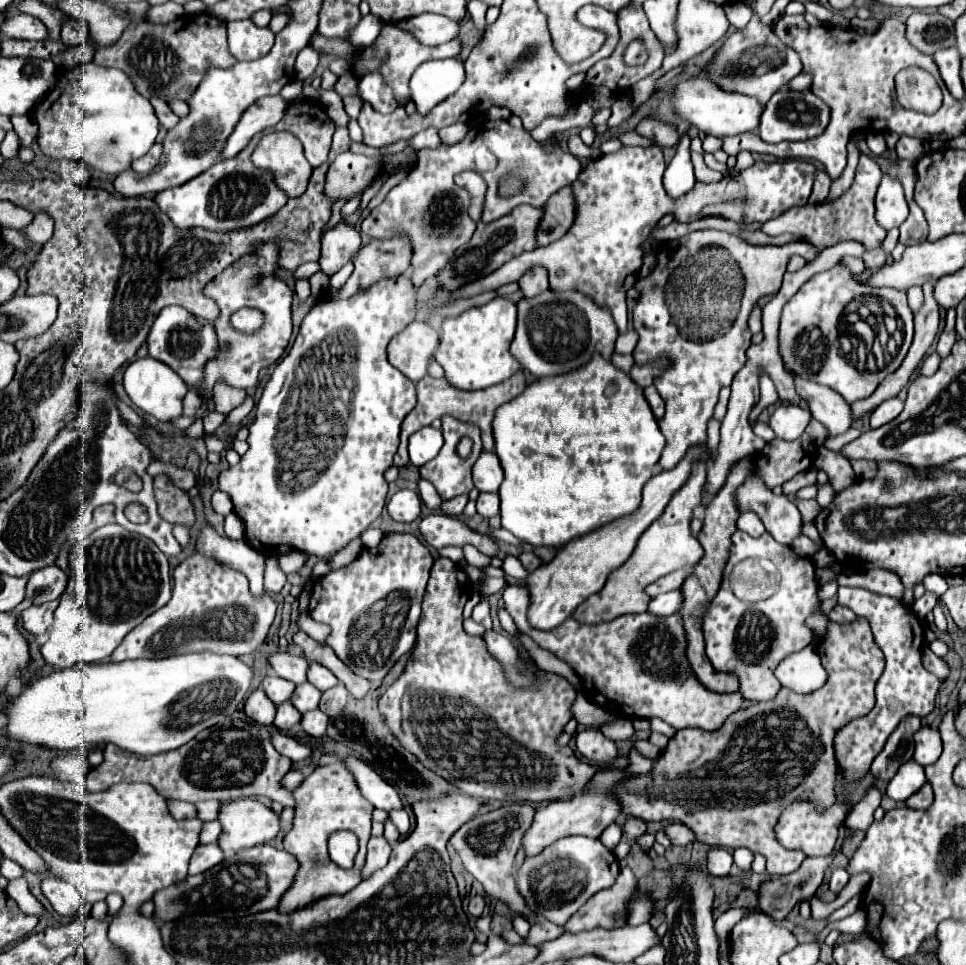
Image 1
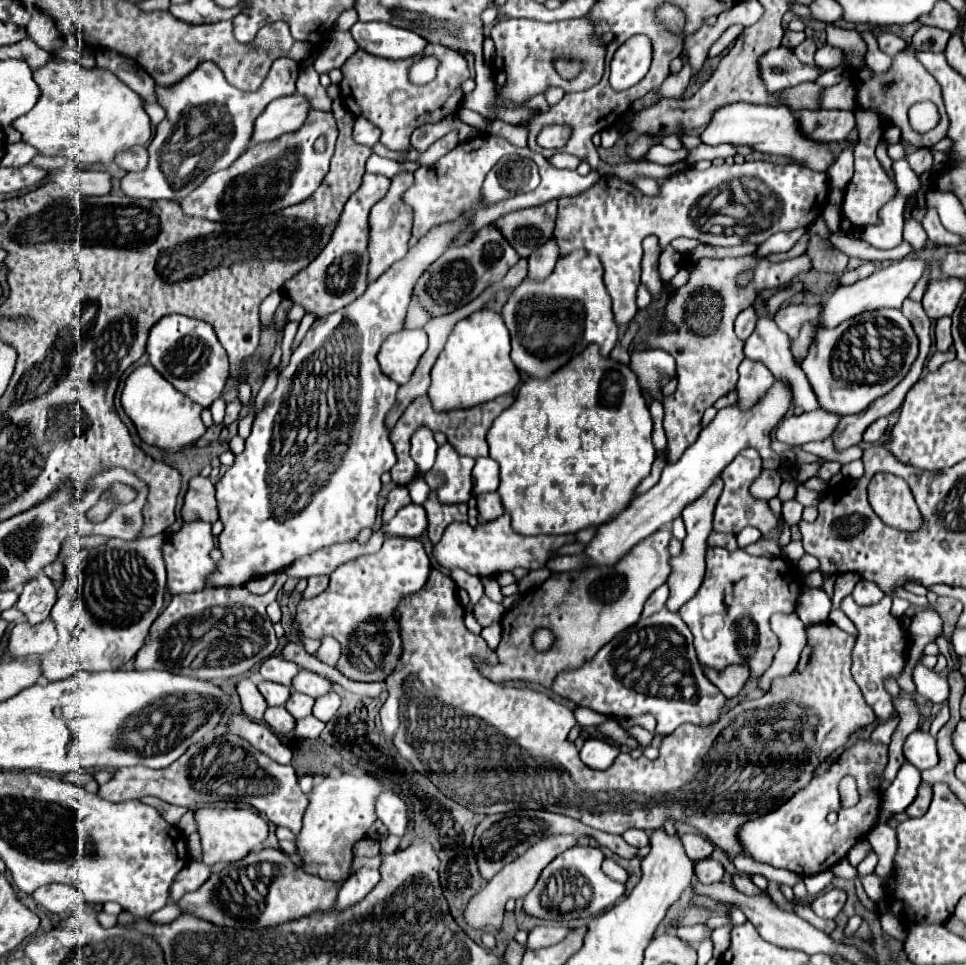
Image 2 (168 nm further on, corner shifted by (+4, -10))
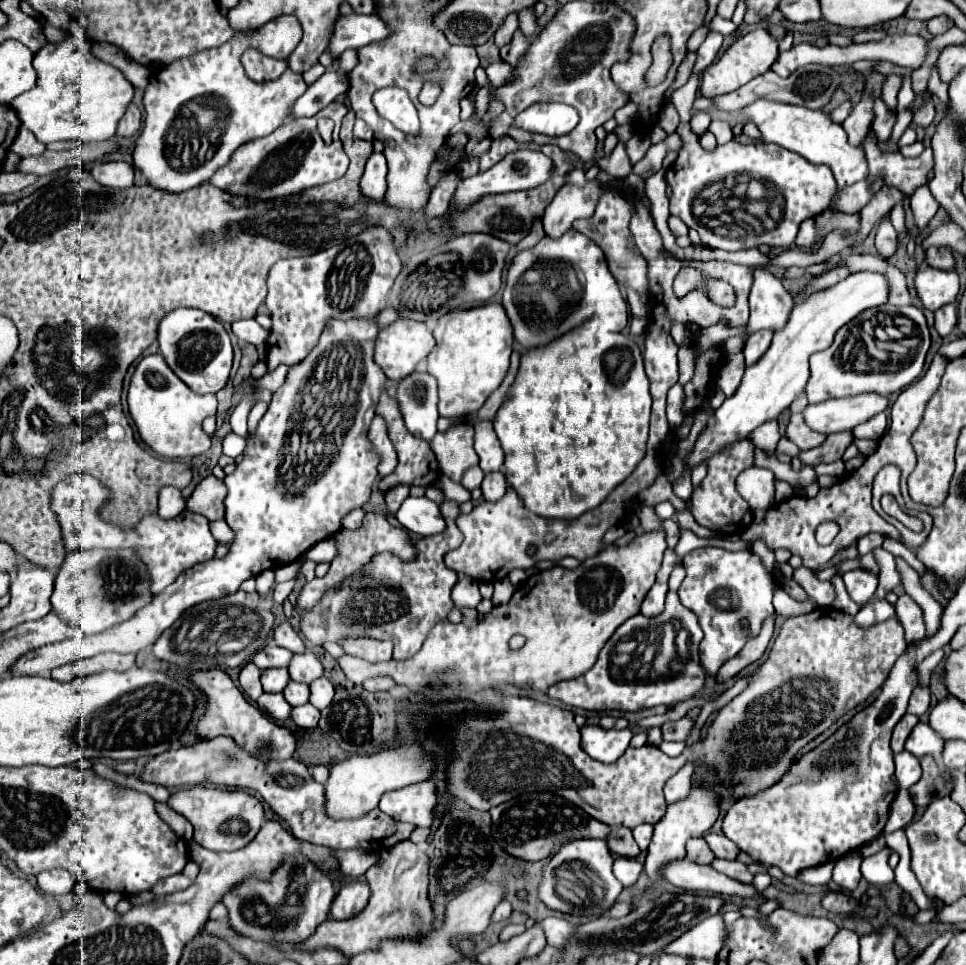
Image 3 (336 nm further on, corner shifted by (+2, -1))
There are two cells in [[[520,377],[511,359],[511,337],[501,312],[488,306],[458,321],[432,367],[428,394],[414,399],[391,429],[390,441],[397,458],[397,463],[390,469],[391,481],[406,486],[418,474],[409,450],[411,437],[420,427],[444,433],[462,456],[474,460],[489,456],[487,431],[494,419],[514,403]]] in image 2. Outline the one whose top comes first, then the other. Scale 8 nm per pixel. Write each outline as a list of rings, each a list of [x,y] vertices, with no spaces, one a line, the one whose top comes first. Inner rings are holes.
[[[488,306],[456,323],[432,367],[427,395],[438,411],[467,409],[515,393],[521,384],[520,377],[511,359],[511,337],[504,318]]]
[[[515,393],[504,394],[496,397],[496,399],[491,399],[490,401],[467,409],[438,411],[432,406],[430,397],[427,394],[414,399],[405,409],[400,419],[398,419],[394,428],[391,429],[390,441],[392,442],[397,458],[397,463],[390,469],[391,481],[398,486],[406,486],[418,474],[416,464],[410,458],[409,450],[411,449],[411,437],[420,427],[427,427],[433,430],[433,432],[440,431],[444,433],[448,438],[447,441],[462,456],[469,456],[474,460],[478,457],[489,456],[489,445],[486,442],[487,431],[491,427],[491,423],[494,422],[494,419],[497,419],[502,411],[510,407],[514,403],[514,400]]]

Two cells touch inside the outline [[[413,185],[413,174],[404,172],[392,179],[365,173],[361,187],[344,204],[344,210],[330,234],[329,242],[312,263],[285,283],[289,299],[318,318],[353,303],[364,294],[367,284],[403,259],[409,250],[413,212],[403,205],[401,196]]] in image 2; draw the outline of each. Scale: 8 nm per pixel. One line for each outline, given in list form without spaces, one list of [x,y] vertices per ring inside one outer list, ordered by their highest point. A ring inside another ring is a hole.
[[[404,172],[391,179],[390,190],[385,197],[377,201],[369,213],[369,263],[367,268],[367,284],[376,281],[380,275],[403,259],[409,250],[408,240],[413,226],[413,212],[403,205],[401,196],[413,185],[413,174]]]
[[[365,173],[361,187],[350,196],[344,204],[344,210],[334,227],[333,234],[330,234],[329,242],[321,249],[312,263],[303,271],[298,272],[292,279],[285,283],[289,292],[289,299],[296,305],[301,305],[306,312],[314,313],[318,318],[329,315],[353,303],[353,301],[364,294],[367,288],[367,268],[369,263],[368,242],[369,242],[369,213],[374,204],[385,197],[390,190],[391,179],[380,174]]]

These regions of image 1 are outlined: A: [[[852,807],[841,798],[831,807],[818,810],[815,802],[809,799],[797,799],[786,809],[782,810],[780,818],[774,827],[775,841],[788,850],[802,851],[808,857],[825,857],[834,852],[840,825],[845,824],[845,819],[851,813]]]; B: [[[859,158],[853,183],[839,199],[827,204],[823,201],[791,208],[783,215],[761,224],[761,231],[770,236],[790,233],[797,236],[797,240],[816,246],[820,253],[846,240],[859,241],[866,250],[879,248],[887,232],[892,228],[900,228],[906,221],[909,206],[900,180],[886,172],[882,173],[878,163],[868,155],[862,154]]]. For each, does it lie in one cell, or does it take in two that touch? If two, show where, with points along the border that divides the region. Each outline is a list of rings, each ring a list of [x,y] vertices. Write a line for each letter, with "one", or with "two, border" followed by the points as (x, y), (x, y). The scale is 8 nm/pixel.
A: one
B: two, border (883, 173), (874, 197), (874, 219), (880, 227), (887, 231)

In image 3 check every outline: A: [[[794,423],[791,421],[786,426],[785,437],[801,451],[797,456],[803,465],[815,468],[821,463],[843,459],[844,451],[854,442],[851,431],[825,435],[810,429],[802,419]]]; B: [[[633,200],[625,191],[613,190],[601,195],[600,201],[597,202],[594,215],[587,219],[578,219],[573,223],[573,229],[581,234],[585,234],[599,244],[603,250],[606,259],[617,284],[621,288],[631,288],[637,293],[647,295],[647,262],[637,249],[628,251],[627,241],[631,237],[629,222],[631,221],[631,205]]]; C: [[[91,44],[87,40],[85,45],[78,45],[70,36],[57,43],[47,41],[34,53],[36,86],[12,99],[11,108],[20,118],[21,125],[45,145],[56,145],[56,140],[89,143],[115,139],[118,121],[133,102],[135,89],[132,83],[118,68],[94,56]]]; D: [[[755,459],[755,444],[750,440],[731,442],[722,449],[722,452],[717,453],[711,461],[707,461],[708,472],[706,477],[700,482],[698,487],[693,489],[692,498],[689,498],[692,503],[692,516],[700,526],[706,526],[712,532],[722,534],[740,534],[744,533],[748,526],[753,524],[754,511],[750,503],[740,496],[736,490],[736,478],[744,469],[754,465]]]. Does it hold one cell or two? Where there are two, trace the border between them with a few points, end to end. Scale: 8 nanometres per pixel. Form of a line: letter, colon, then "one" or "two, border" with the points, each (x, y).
A: two, border (826, 435), (815, 447), (801, 451)
B: one
C: one
D: one

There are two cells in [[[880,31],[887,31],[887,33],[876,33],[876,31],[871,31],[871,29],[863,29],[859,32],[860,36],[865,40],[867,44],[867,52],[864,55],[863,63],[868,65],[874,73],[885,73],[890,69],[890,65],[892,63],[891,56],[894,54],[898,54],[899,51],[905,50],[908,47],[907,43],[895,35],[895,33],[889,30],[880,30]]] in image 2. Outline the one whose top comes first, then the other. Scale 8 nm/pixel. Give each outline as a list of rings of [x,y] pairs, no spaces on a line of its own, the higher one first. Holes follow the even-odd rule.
[[[863,29],[859,34],[867,44],[867,52],[864,55],[863,63],[868,65],[874,73],[885,73],[888,71],[892,63],[892,58],[879,49],[876,31]]]
[[[880,30],[880,31],[887,31],[887,33],[878,33],[877,41],[879,45],[879,49],[884,52],[884,54],[888,54],[889,56],[894,56],[894,54],[898,54],[899,51],[905,50],[908,47],[907,43],[895,35],[895,33],[889,30]]]

